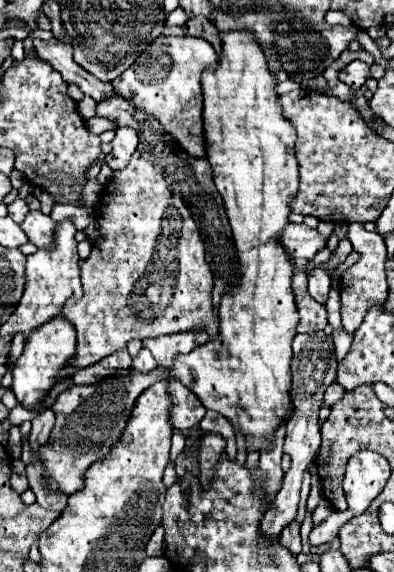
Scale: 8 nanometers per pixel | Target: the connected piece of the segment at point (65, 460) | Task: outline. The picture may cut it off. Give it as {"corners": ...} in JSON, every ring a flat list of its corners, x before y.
{"corners":[[160,368,148,374,124,370,122,374,104,378,94,386,70,386,56,398,52,406,52,412,56,414,56,426,50,434,50,442,46,444,46,448,42,448,42,456,46,470,58,482,62,492,74,494,82,488,86,468,106,456,106,452,118,440,122,428,126,426,136,398,156,380,162,380,162,376,170,374,162,374]]}

